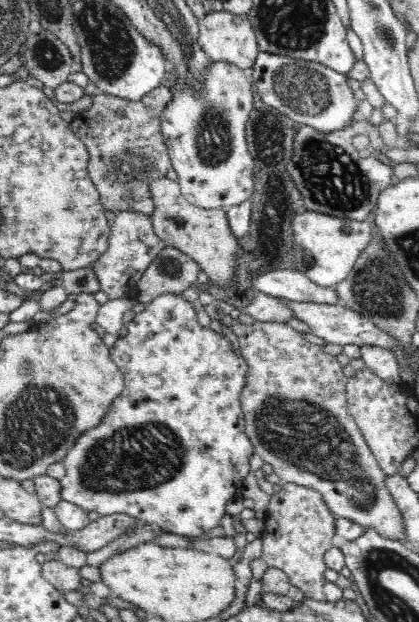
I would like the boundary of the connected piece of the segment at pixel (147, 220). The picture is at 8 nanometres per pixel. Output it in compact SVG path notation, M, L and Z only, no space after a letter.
M118 212L111 223L108 248L102 253L92 267L100 281L102 292L110 299L129 297L136 299L137 282L148 268L154 257L166 248L166 243L154 232L151 217L138 212Z

